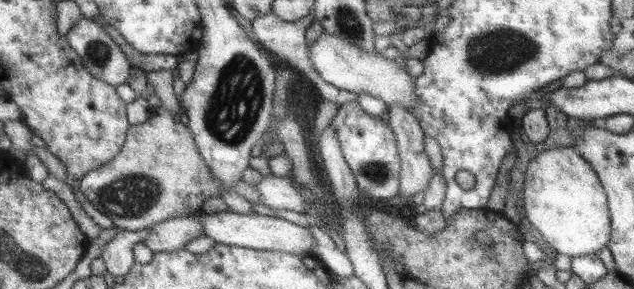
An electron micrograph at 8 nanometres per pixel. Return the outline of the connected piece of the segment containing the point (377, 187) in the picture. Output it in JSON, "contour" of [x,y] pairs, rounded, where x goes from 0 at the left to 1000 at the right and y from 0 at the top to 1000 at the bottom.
{"contour":[[[562,349],[533,367],[517,439],[527,453],[539,540],[569,668],[588,689],[617,689],[628,675],[631,550],[621,460],[601,408],[576,391]]]}

